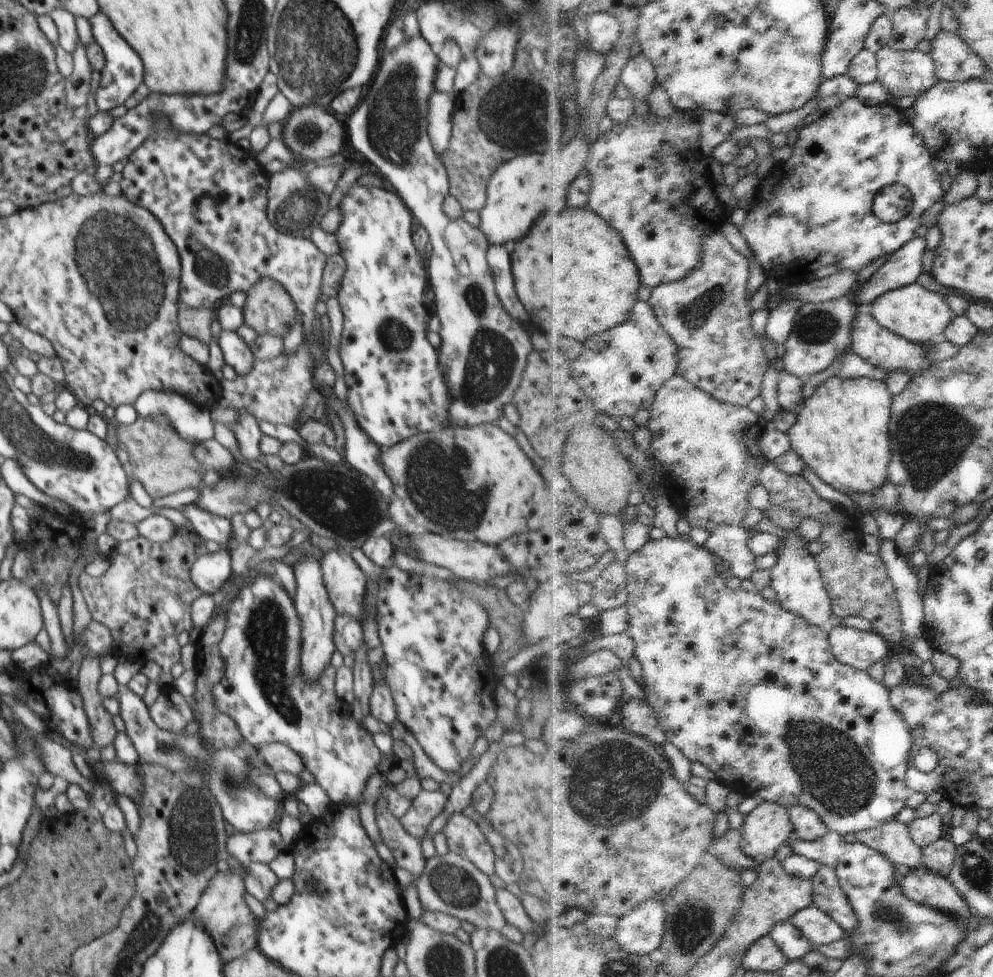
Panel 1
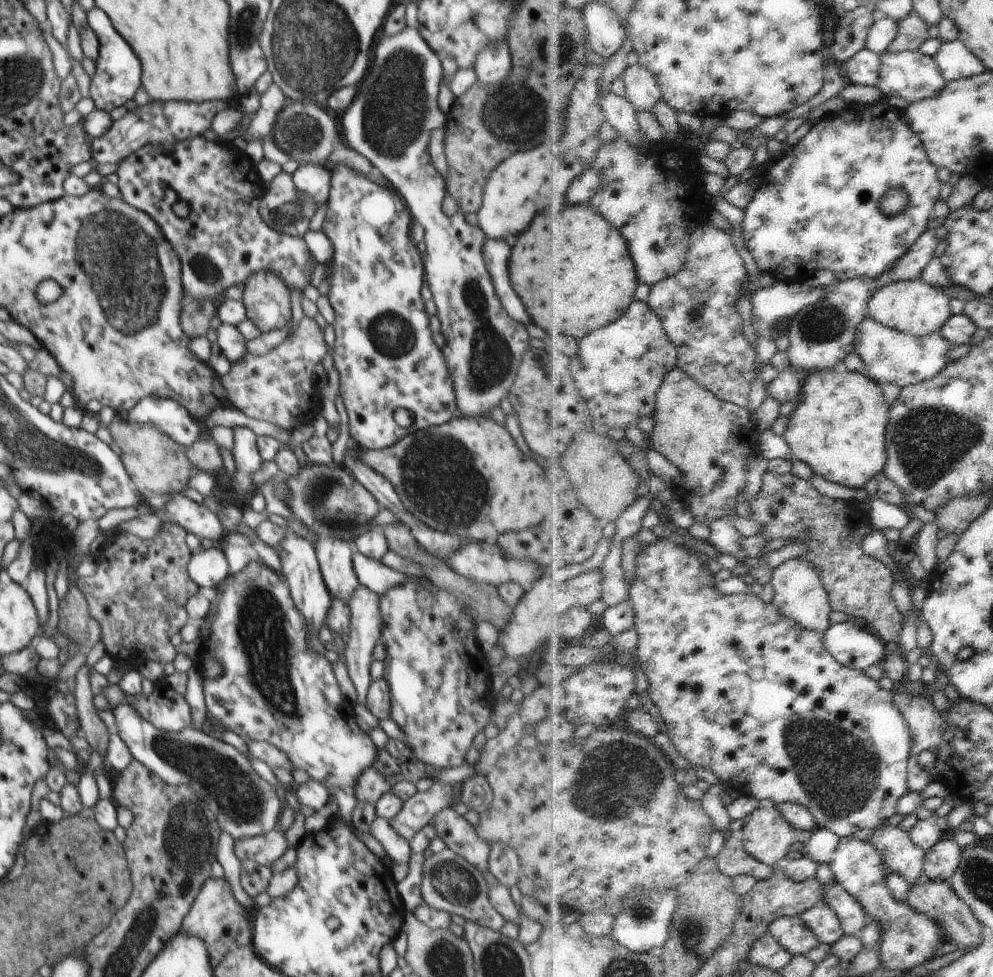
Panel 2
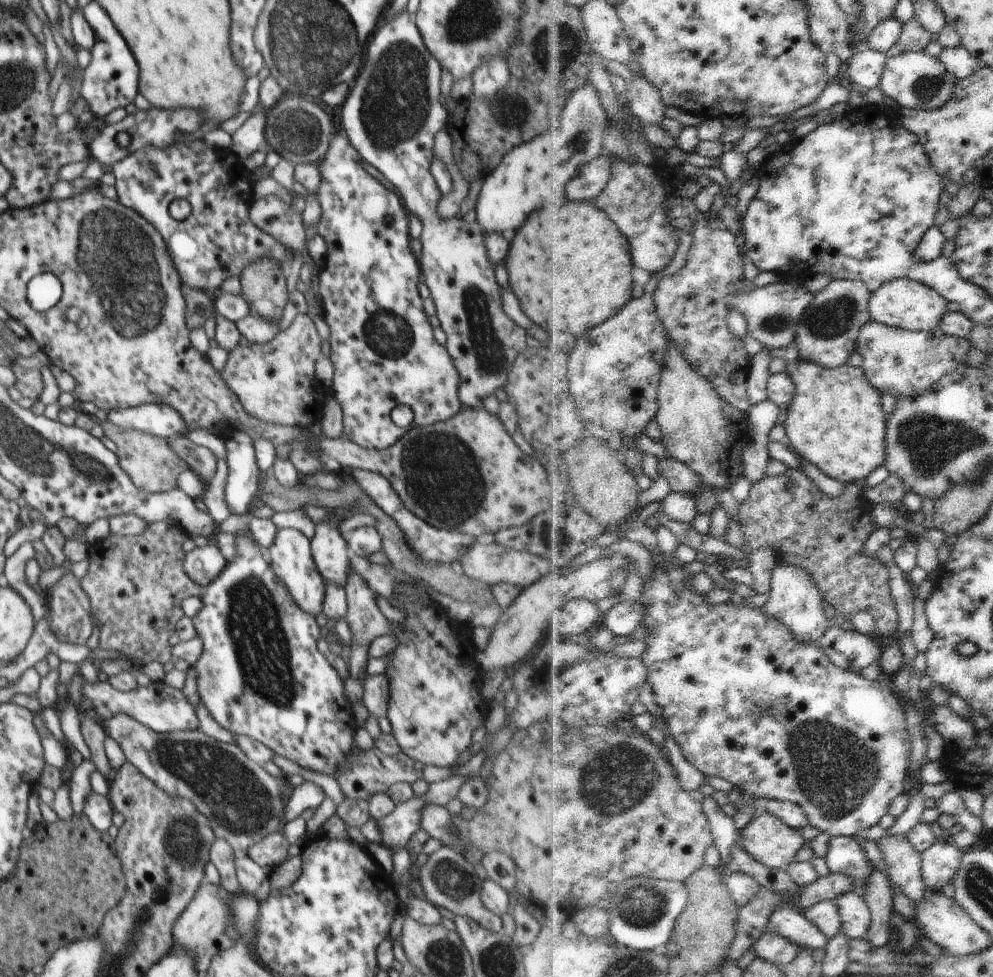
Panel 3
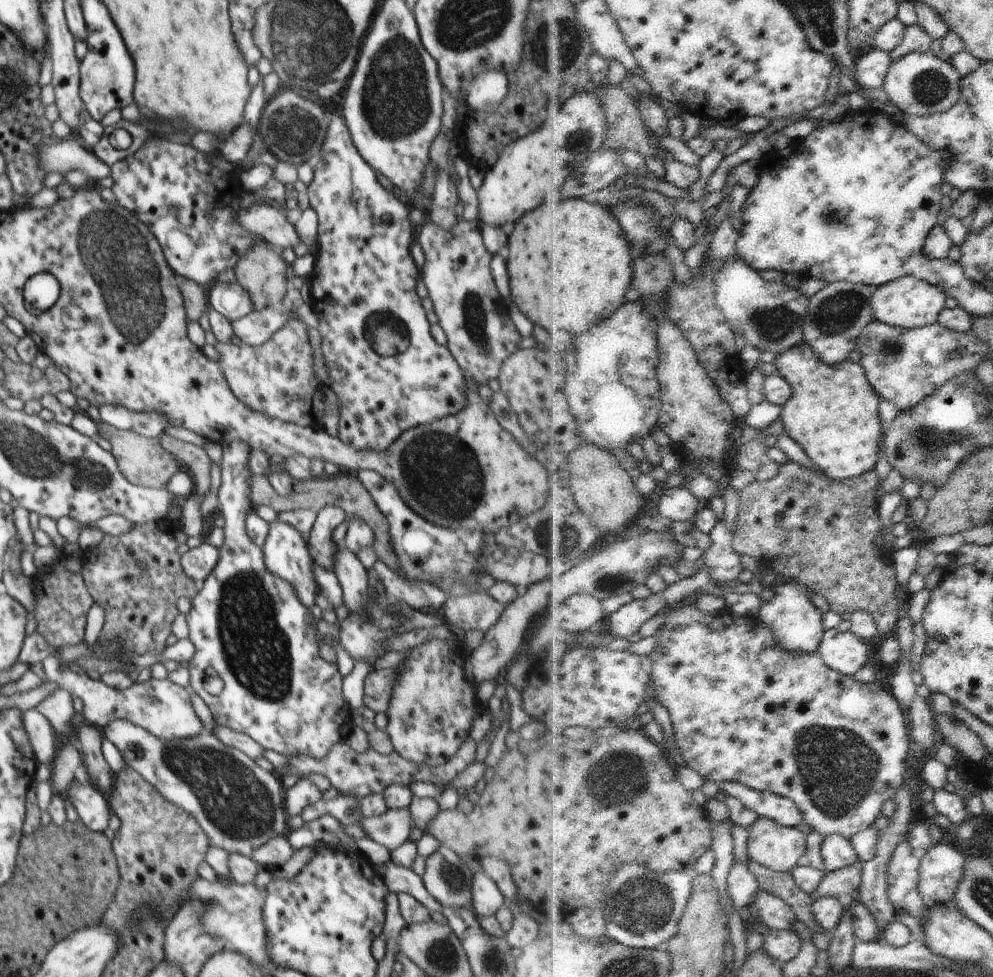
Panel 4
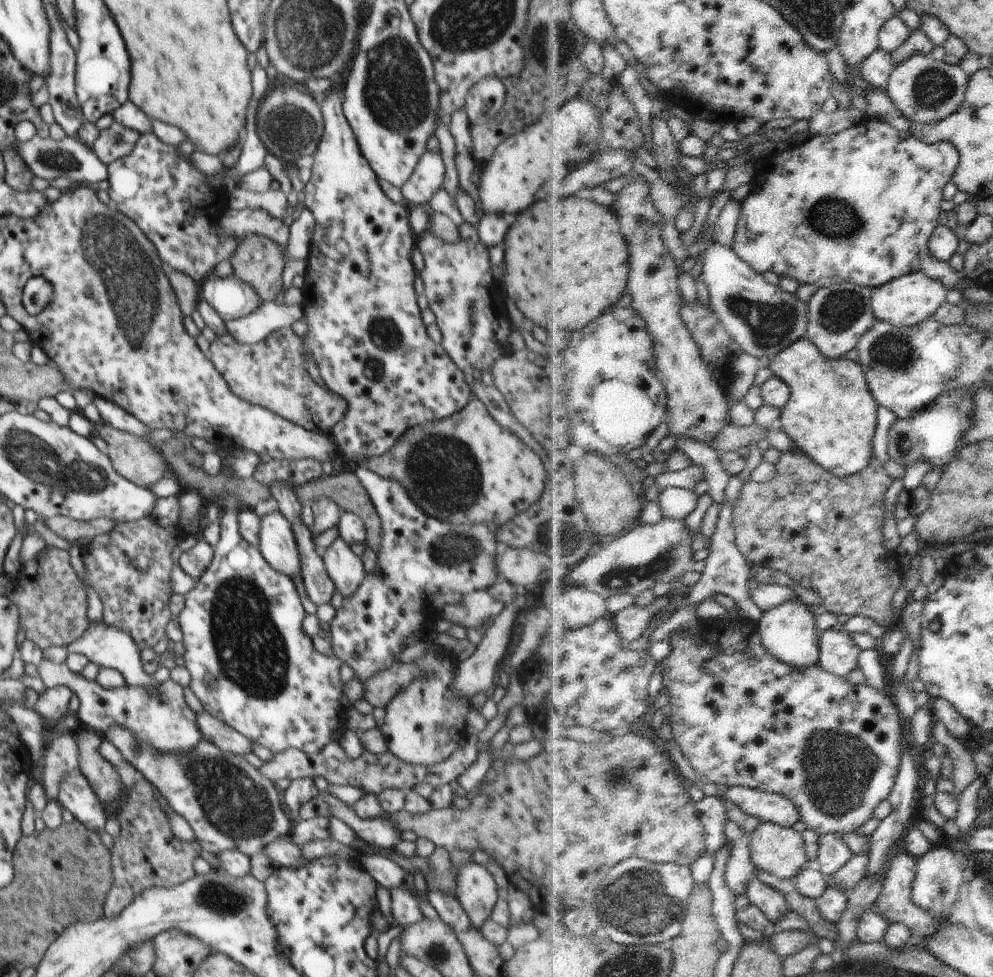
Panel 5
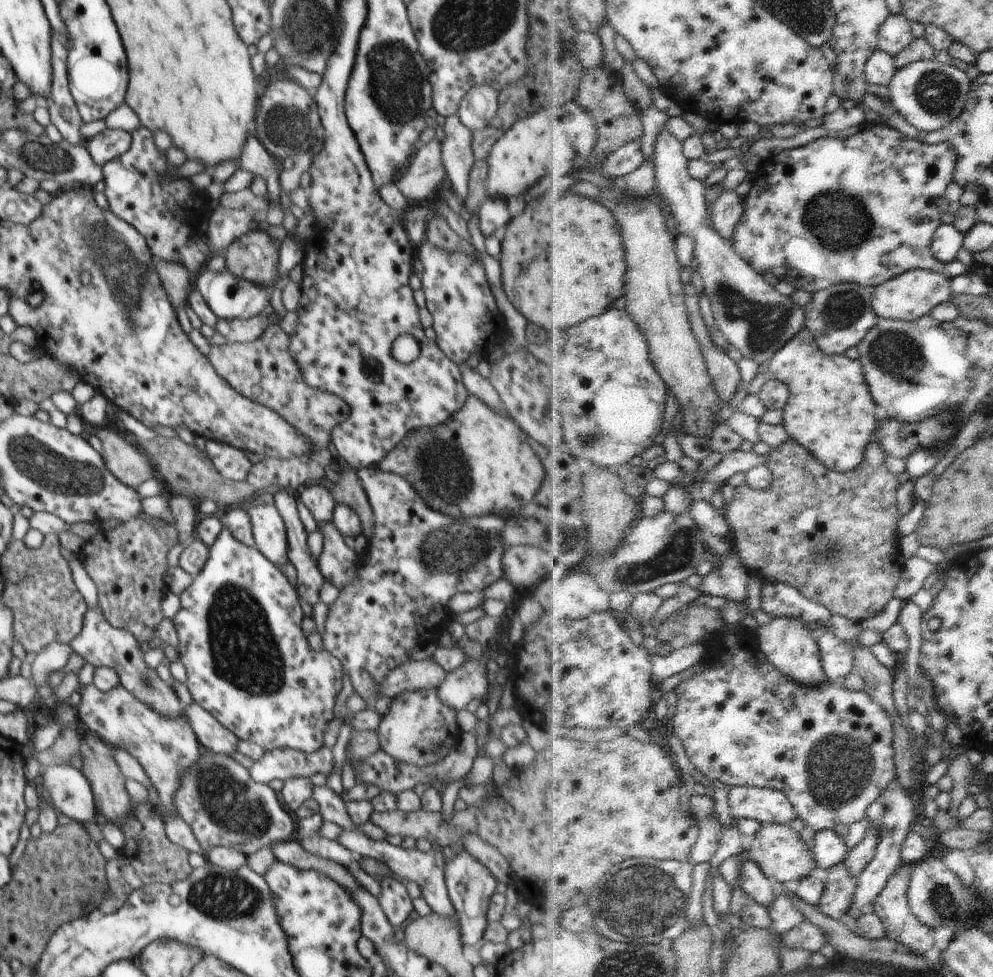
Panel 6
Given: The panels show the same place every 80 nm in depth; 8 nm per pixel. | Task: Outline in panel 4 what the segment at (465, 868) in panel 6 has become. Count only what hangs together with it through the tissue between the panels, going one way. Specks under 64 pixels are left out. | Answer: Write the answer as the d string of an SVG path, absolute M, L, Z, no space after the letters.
M484 873L472 876L472 911L477 918L487 921L503 906L504 898L498 886Z

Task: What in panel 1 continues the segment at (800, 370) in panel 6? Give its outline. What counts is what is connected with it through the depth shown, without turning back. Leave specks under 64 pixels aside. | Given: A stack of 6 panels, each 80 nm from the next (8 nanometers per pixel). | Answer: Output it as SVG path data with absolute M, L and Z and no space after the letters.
M835 375L827 379L806 402L801 412L797 413L797 423L790 429L793 449L806 460L809 467L820 479L834 489L850 494L882 491L890 481L888 470L894 457L892 452L891 421L895 396L888 388L888 382L881 379L852 378L844 380Z

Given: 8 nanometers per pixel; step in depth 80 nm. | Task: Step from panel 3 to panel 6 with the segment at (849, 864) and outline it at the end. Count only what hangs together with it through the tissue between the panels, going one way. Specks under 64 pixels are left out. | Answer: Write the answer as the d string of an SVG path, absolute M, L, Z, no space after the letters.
M822 830L818 832L816 838L816 861L819 867L829 872L834 866L839 866L850 856L853 850L848 848L846 838L842 838L834 830Z

